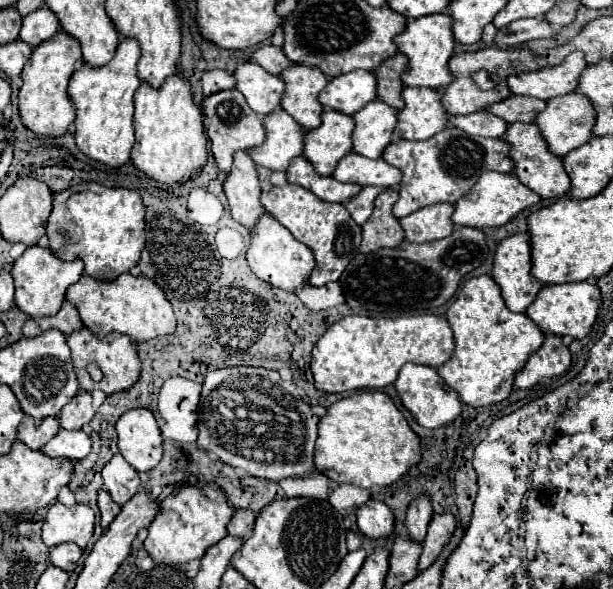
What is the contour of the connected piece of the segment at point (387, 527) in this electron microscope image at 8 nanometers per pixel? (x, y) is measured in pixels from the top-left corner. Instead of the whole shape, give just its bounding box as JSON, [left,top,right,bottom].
[357,497,395,539]

